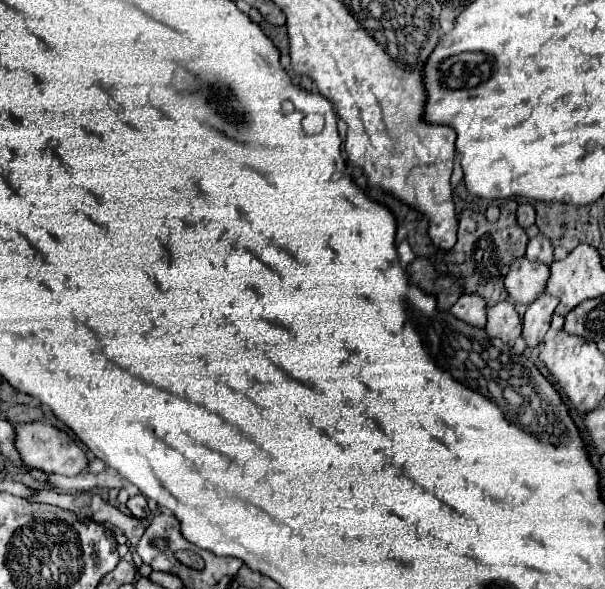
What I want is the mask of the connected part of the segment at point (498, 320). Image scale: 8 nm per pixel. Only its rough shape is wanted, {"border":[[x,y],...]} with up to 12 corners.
{"border":[[502,301],[488,309],[486,331],[510,347],[522,335],[516,307]]}

